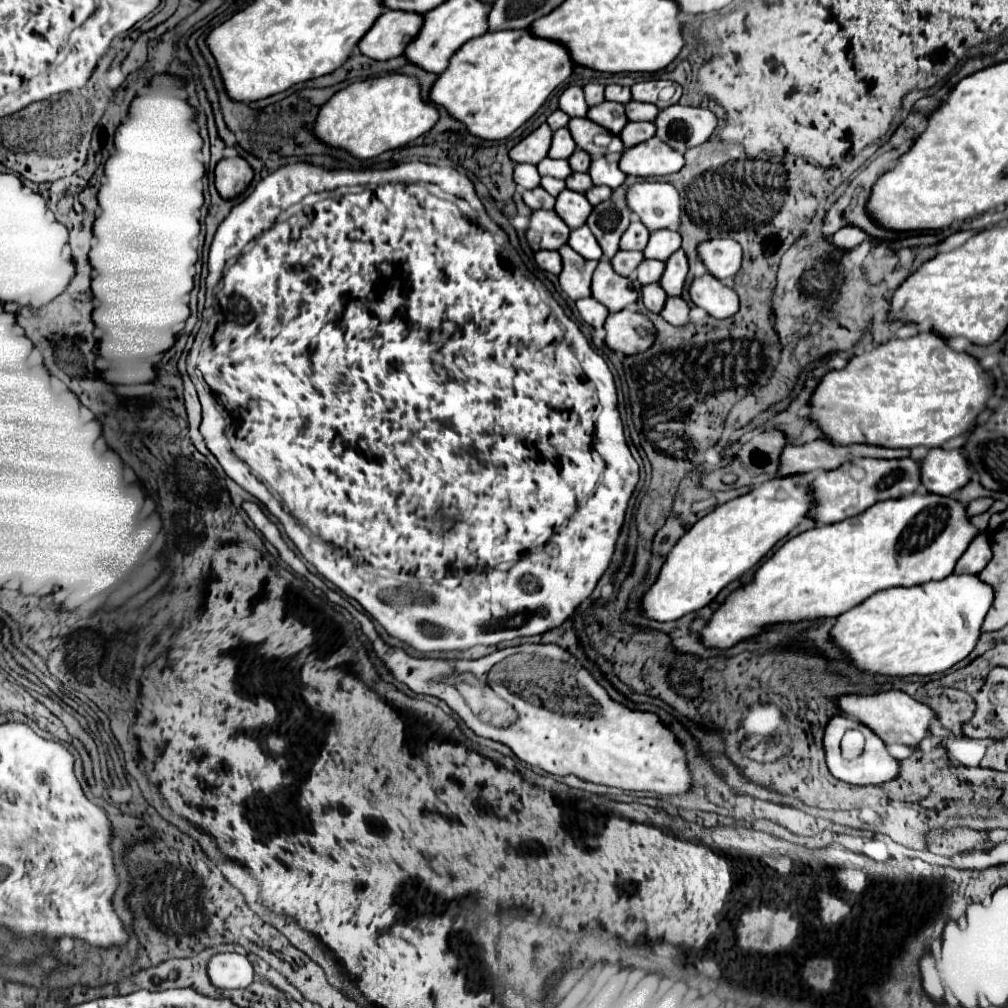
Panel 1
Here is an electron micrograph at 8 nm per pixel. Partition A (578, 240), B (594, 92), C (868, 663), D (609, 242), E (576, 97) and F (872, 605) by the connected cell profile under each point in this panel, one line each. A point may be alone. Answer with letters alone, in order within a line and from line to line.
A
B
C F
D
E

